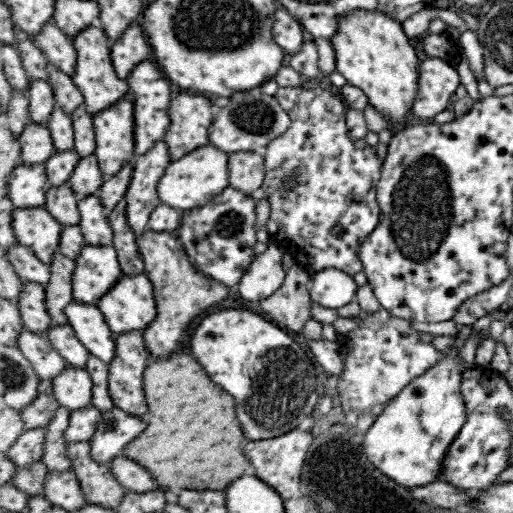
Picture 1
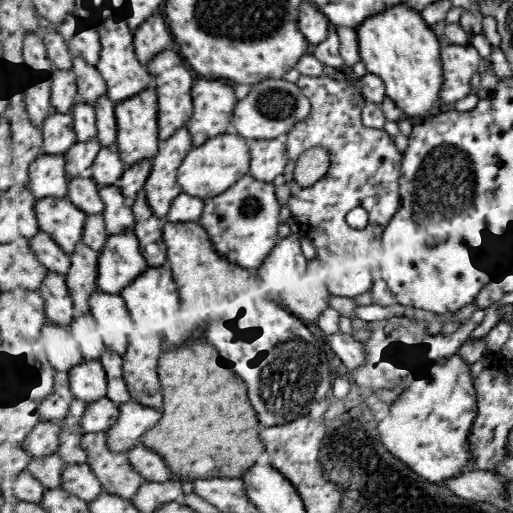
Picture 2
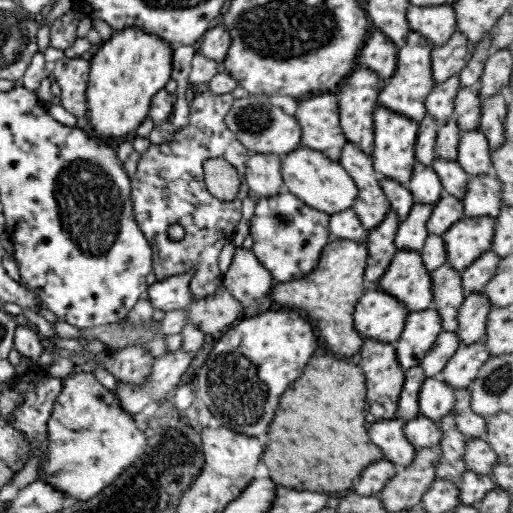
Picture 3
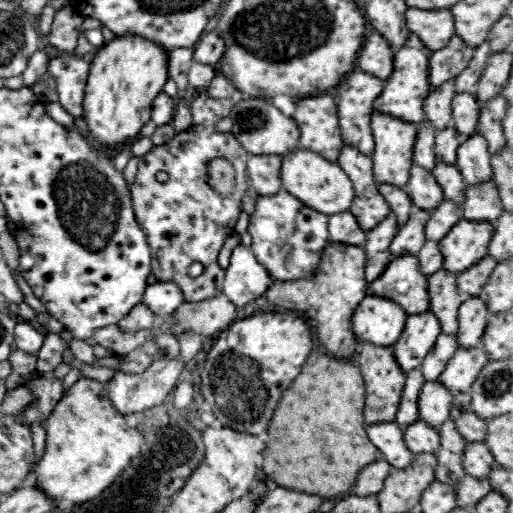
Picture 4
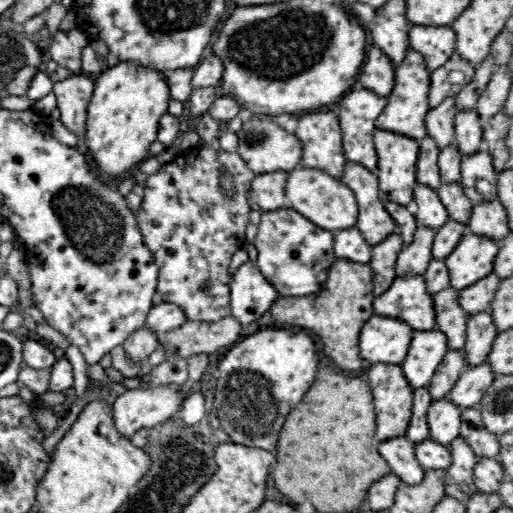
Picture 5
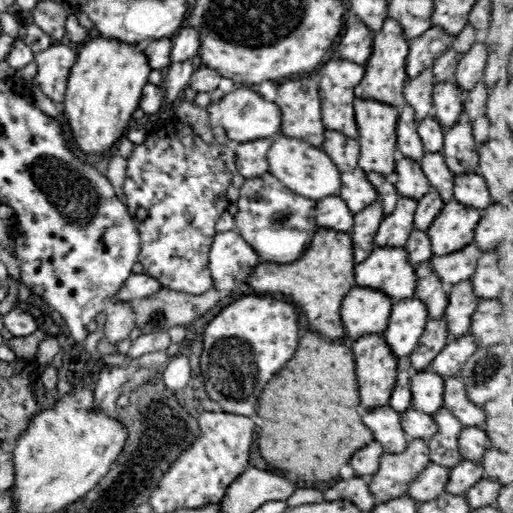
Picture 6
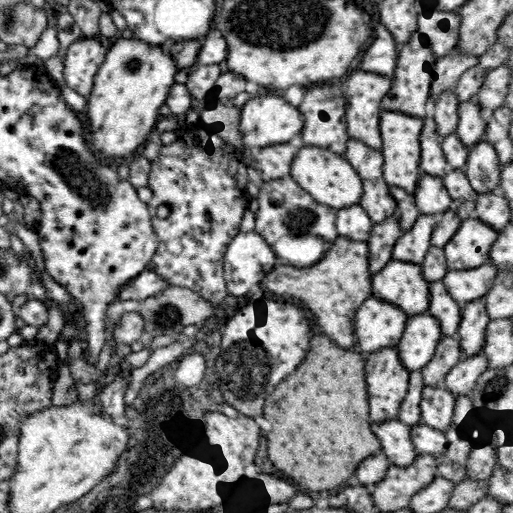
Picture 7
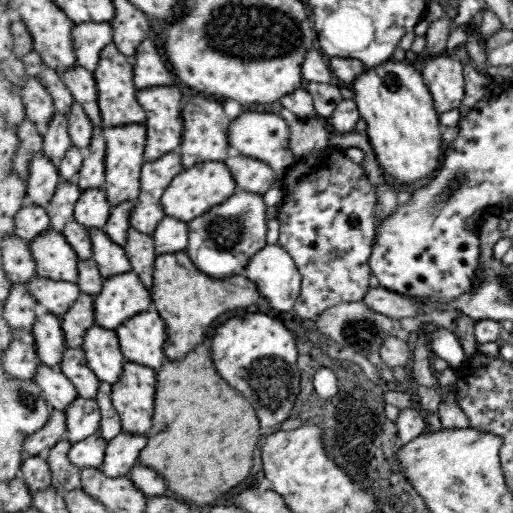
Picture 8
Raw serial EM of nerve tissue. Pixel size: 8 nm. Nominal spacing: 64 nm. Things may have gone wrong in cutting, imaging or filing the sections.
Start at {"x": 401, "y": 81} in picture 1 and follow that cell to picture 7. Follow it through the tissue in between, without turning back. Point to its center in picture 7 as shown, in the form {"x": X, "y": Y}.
{"x": 134, "y": 80}

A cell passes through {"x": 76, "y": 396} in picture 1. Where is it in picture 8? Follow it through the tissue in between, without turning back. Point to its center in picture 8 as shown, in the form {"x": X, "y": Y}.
{"x": 83, "y": 420}

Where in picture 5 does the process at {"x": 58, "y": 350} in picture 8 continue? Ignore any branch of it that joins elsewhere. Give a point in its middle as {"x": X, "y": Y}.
{"x": 481, "y": 331}

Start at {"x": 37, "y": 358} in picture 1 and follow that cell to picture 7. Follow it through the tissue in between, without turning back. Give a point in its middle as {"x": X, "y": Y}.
{"x": 460, "y": 380}

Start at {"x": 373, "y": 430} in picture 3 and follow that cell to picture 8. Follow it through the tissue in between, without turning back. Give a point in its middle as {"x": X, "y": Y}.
{"x": 122, "y": 451}

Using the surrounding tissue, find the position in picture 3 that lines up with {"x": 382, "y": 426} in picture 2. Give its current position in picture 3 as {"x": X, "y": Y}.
{"x": 143, "y": 438}

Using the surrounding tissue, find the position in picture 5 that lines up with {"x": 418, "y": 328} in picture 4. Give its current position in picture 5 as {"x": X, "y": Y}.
{"x": 427, "y": 341}

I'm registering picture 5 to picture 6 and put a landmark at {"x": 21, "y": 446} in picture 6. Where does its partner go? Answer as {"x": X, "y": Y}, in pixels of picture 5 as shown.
{"x": 36, "y": 477}

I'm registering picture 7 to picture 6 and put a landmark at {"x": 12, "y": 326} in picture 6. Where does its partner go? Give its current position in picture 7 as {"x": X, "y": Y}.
{"x": 27, "y": 317}

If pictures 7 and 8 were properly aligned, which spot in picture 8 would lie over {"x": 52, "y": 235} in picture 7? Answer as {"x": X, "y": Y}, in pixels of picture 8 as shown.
{"x": 470, "y": 253}

